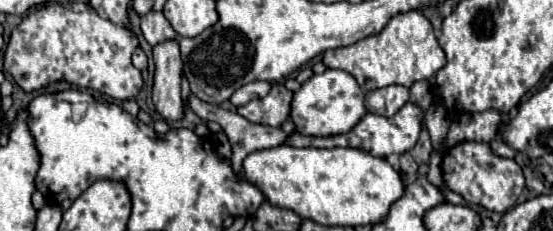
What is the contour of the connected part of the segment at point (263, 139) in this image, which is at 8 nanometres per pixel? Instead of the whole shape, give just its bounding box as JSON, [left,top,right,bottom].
[189,96,287,176]

